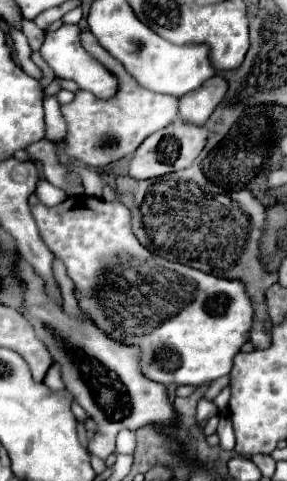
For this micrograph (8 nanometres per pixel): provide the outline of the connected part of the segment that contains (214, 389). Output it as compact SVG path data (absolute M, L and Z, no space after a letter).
M223 376L213 381L208 390L206 391L204 398L214 400L214 398L221 392L221 390L229 384L229 376Z

